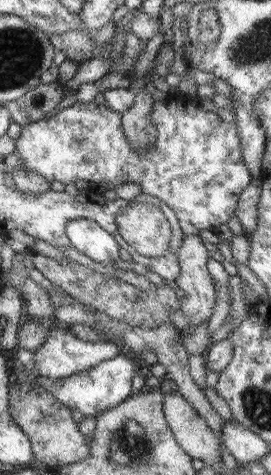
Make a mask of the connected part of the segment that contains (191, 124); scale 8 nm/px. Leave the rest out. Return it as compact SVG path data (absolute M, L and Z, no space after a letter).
M167 96L164 102L154 101L150 118L158 128L156 140L148 152L135 151L122 130L122 114L97 102L76 102L59 110L51 118L43 117L22 126L16 139L16 150L21 153L21 170L40 173L50 182L70 184L75 181L88 181L117 187L124 183L136 183L142 193L164 201L175 213L185 235L199 234L203 229L217 231L220 225L227 224L235 217L240 193L251 183L253 176L241 153L238 129L234 123L219 117L216 112L208 112L185 97Z

